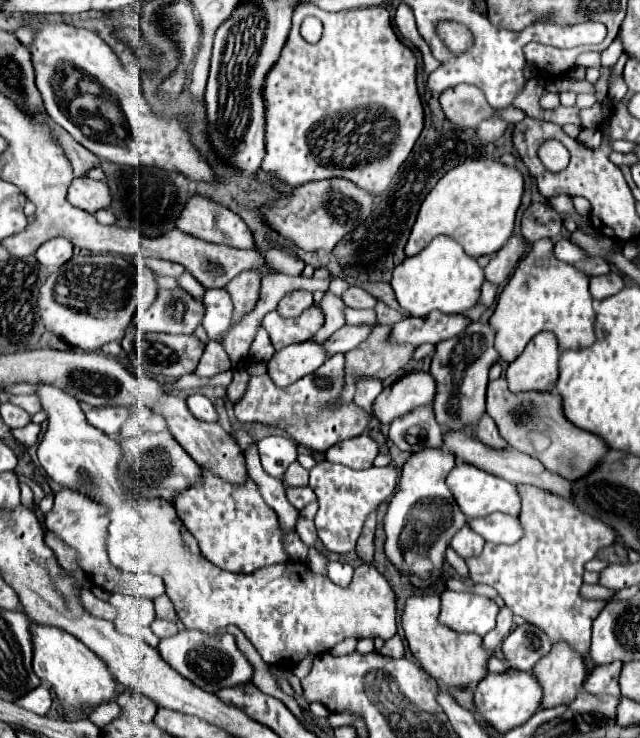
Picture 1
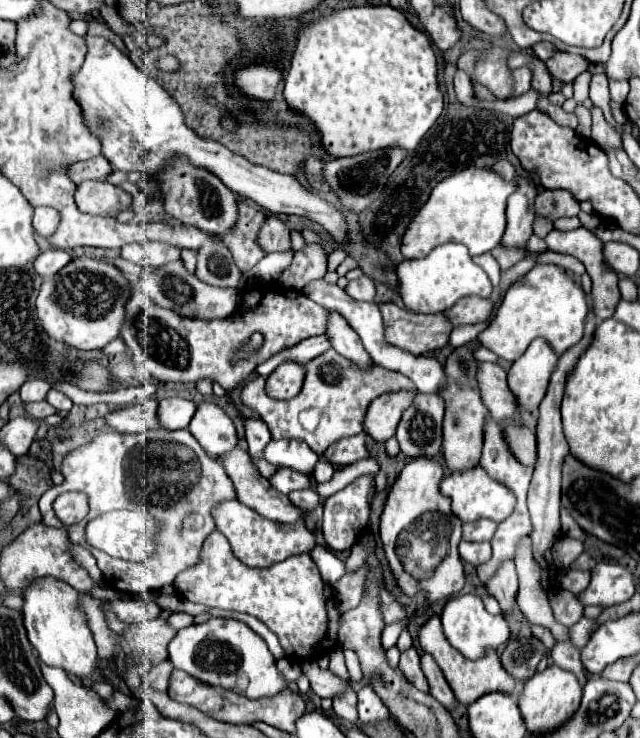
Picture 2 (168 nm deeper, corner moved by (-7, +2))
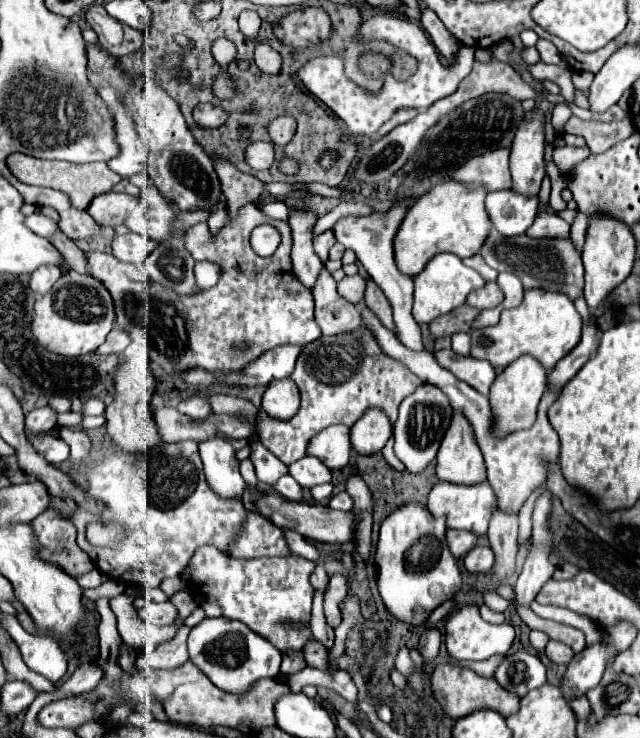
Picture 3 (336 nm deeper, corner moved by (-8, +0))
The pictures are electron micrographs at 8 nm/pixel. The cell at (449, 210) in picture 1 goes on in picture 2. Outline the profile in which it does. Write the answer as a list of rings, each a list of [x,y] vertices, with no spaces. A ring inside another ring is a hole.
[[[466,168],[444,178],[432,190],[428,202],[410,220],[402,238],[402,256],[406,260],[424,258],[434,246],[444,242],[460,242],[470,250],[470,256],[478,256],[494,250],[506,228],[506,200],[516,190],[514,182],[504,182],[488,168]]]

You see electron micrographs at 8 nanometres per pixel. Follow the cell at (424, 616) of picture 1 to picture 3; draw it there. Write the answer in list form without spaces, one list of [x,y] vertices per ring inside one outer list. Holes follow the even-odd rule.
[[[451,662],[439,664],[435,668],[435,672],[431,676],[431,690],[433,690],[433,698],[443,706],[443,712],[451,718],[463,718],[481,708],[493,708],[493,710],[501,712],[503,716],[511,716],[519,708],[519,696],[513,696],[513,692],[501,688],[497,684],[497,680],[493,680],[493,676],[483,678],[483,676],[475,674],[471,668],[461,668]]]

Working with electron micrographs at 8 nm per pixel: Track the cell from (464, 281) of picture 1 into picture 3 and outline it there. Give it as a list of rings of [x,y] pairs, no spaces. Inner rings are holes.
[[[441,252],[441,254],[433,256],[433,260],[423,268],[423,272],[419,272],[417,276],[413,276],[413,280],[415,280],[413,318],[419,324],[423,324],[423,322],[429,324],[437,316],[447,314],[451,310],[455,310],[457,306],[463,306],[469,292],[485,286],[485,280],[473,268],[465,266],[459,256],[447,254],[447,252]]]

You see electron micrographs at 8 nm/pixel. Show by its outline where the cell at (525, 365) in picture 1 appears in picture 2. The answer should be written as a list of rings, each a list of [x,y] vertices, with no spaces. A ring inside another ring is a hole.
[[[534,340],[528,350],[508,370],[508,388],[516,394],[516,404],[524,412],[536,412],[542,402],[548,378],[558,362],[558,354],[548,346],[546,340]]]

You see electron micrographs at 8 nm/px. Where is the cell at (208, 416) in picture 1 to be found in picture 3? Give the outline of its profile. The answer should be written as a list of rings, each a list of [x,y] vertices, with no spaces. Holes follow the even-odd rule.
[[[213,436],[199,442],[205,478],[215,494],[223,498],[239,498],[245,492],[245,480],[239,474],[239,460],[235,448],[225,436]]]

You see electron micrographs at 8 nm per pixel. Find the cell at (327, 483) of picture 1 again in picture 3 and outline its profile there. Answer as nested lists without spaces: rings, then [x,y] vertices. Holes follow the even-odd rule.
[[[339,492],[337,496],[333,496],[333,498],[331,498],[329,506],[331,506],[333,510],[341,510],[341,512],[349,512],[349,510],[353,508],[353,500],[351,500],[351,496],[349,496],[347,492]]]

